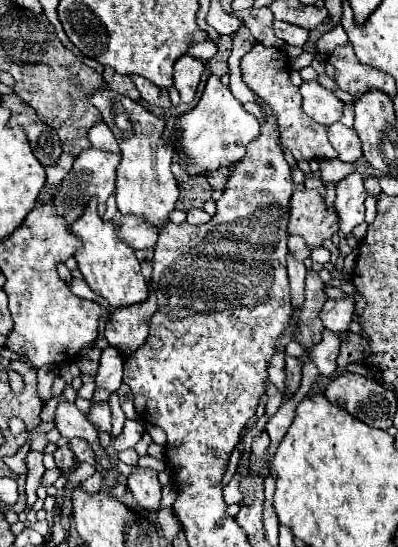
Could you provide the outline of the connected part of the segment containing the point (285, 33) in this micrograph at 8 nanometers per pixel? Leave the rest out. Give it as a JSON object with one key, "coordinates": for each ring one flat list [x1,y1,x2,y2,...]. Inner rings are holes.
{"coordinates":[[275,20,273,22,273,32,277,38,281,38,285,44,289,46,303,46,305,40,307,40,307,30,303,30,301,26,291,26,291,24,285,24,285,22,279,22]]}

